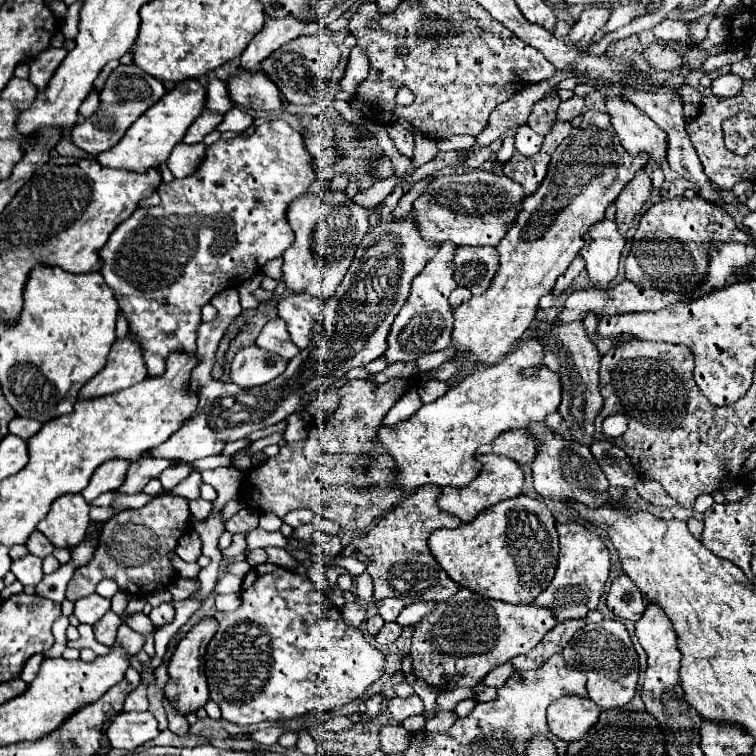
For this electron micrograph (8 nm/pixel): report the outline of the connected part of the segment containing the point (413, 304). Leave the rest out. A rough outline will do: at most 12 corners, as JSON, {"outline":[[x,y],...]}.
{"outline":[[454,248],[414,278],[384,358],[416,362],[452,336]]}

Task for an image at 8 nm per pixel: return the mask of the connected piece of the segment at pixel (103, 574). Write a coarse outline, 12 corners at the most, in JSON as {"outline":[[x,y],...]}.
{"outline":[[170,494],[104,522],[66,598],[112,578],[128,596],[166,588],[166,554],[190,530]]}

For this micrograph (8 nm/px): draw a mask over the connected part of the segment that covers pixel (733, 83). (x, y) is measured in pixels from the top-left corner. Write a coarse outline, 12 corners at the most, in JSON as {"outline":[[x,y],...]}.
{"outline":[[734,74],[718,76],[712,82],[712,94],[718,98],[736,96],[742,78]]}

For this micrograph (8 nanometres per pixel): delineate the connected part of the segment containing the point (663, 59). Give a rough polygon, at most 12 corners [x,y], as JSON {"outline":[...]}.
{"outline":[[646,46],[642,56],[654,70],[674,72],[684,66],[676,50]]}

